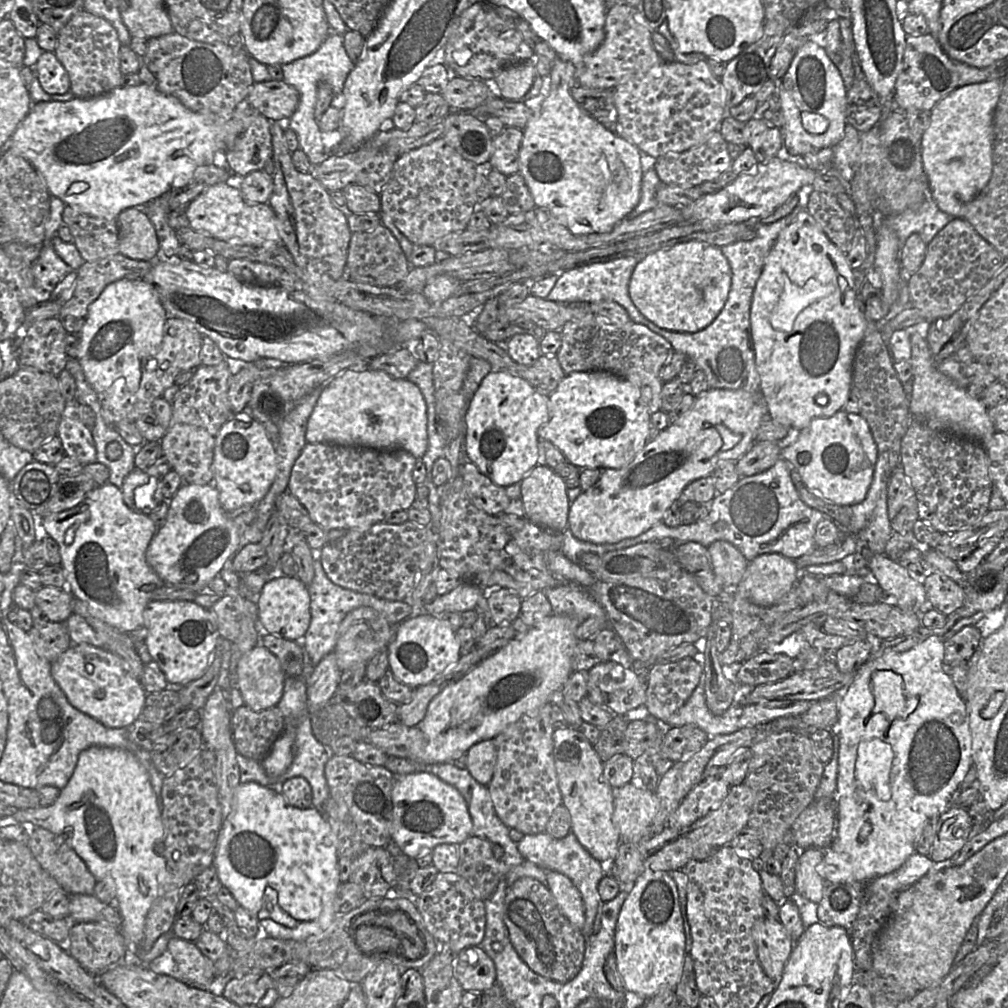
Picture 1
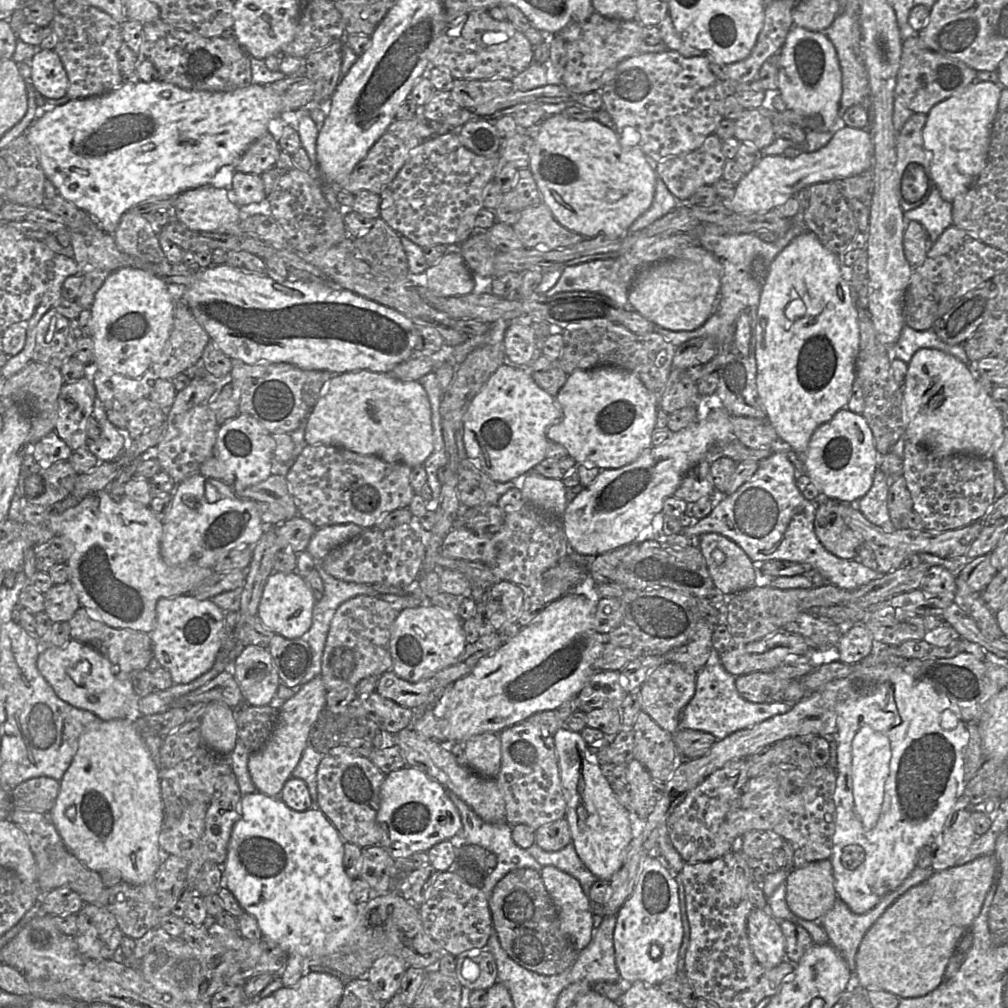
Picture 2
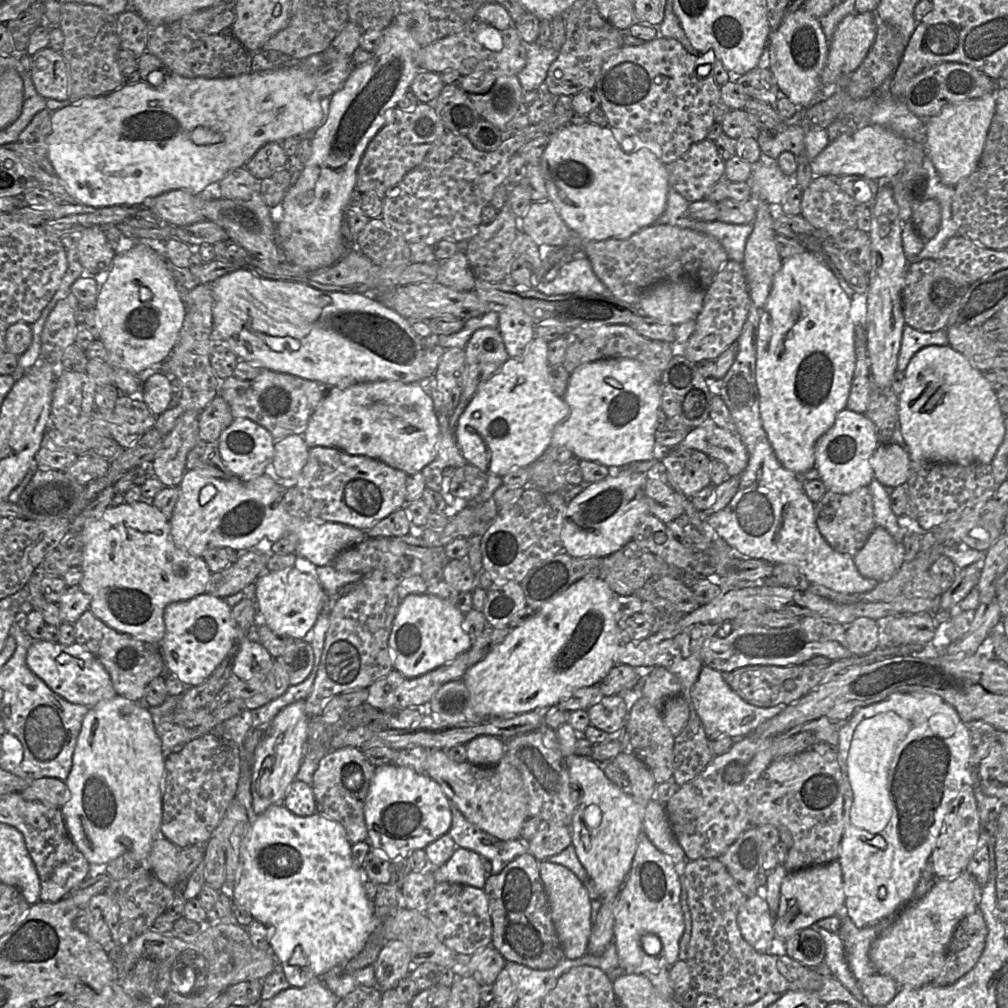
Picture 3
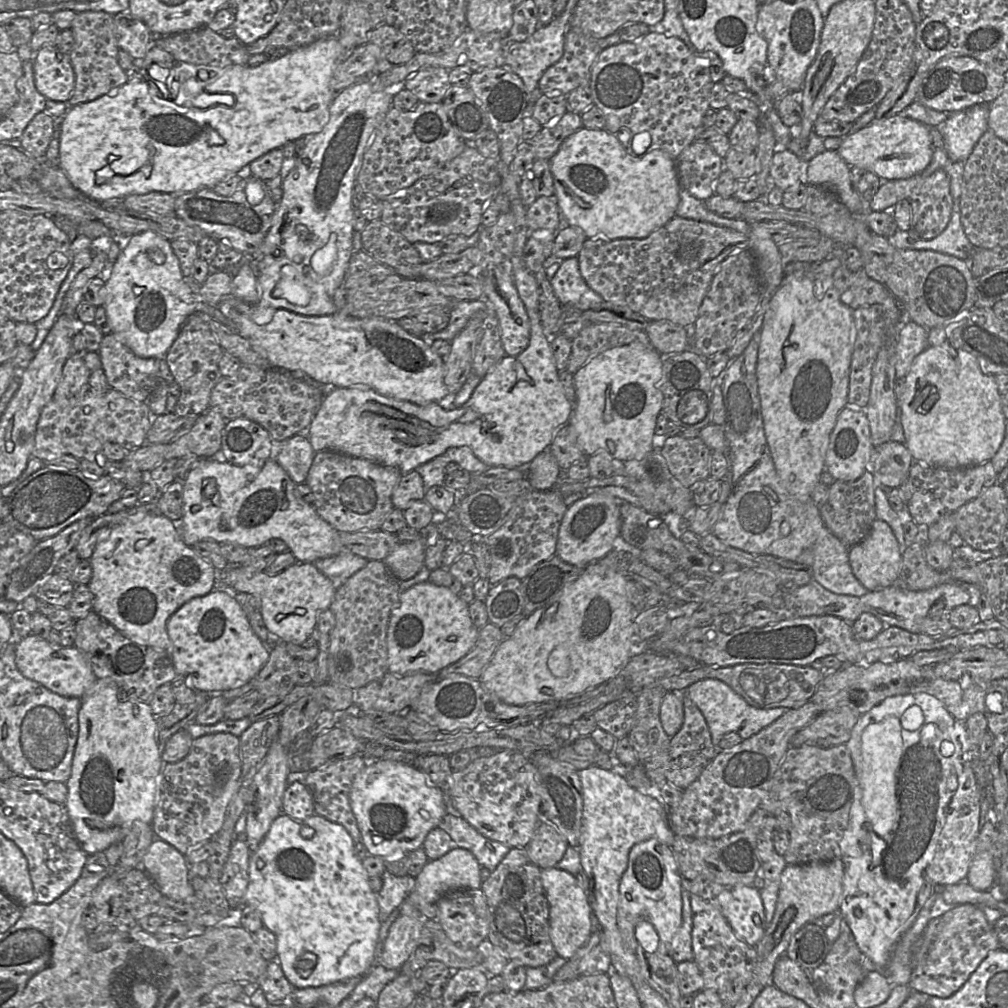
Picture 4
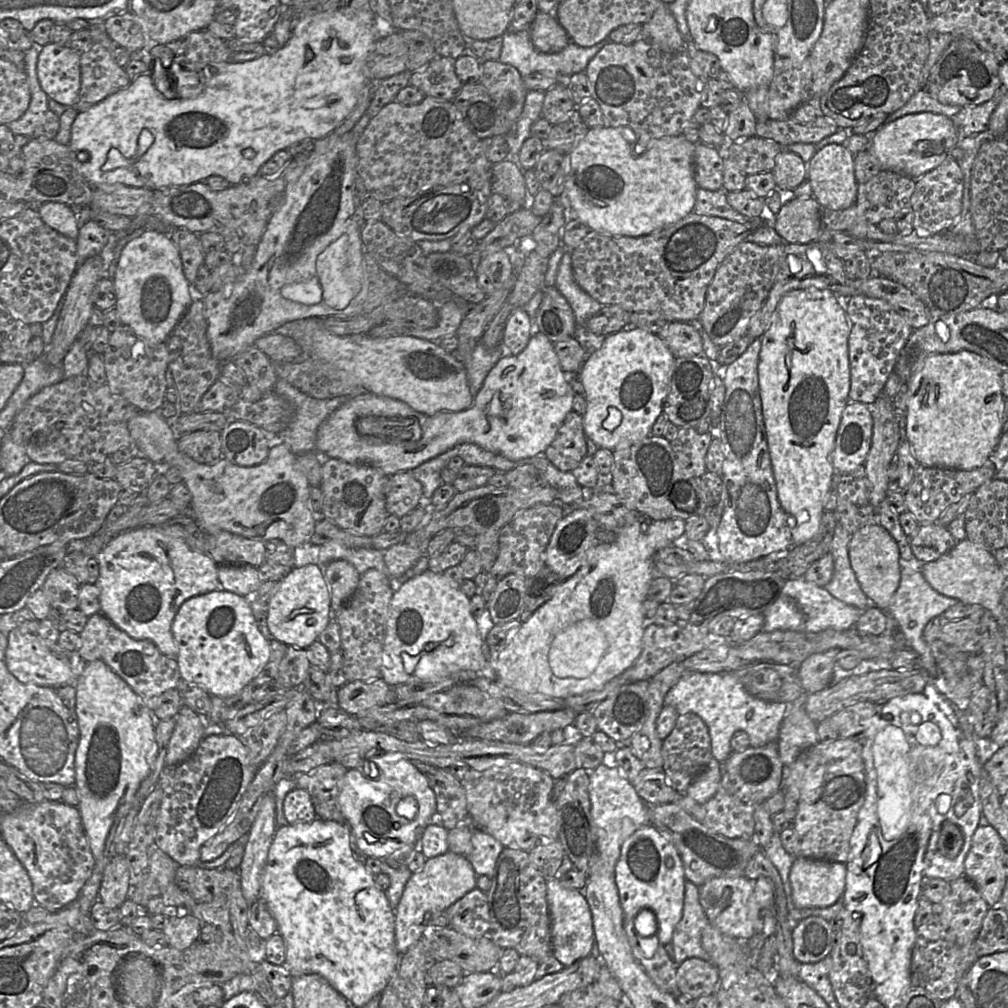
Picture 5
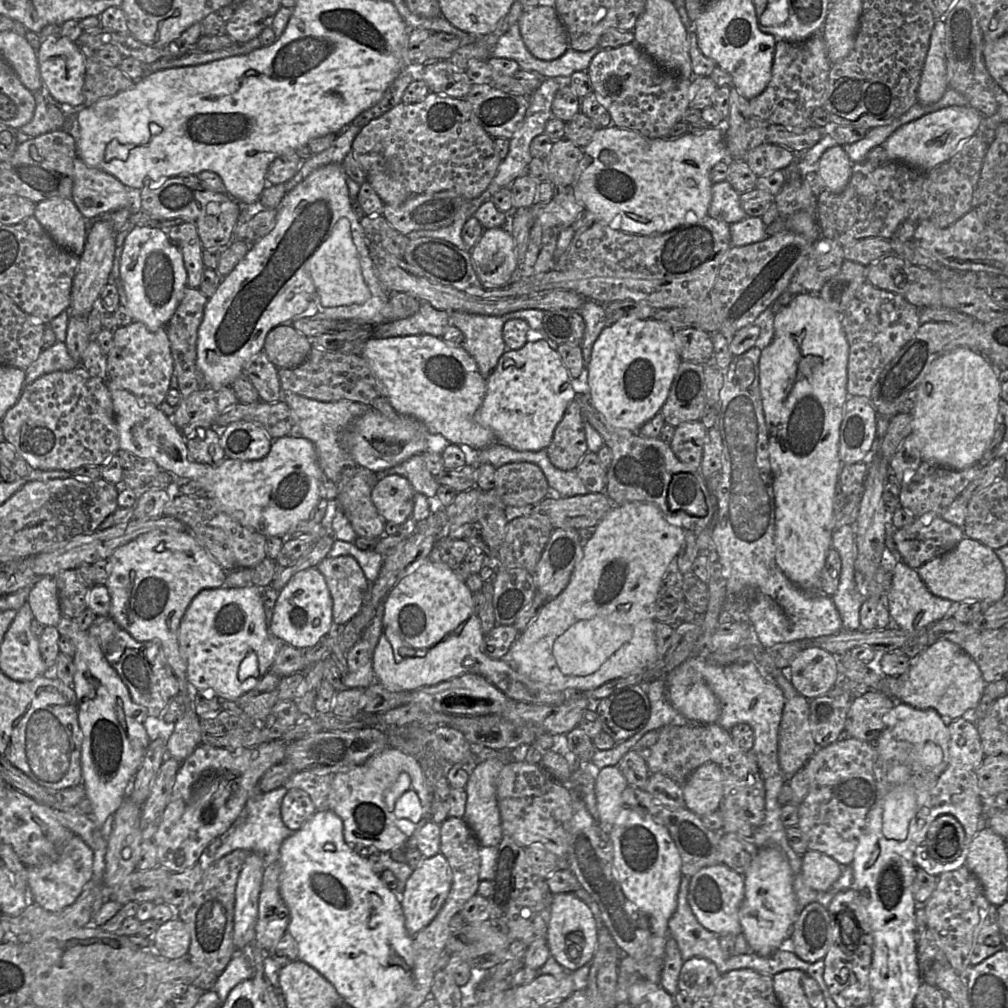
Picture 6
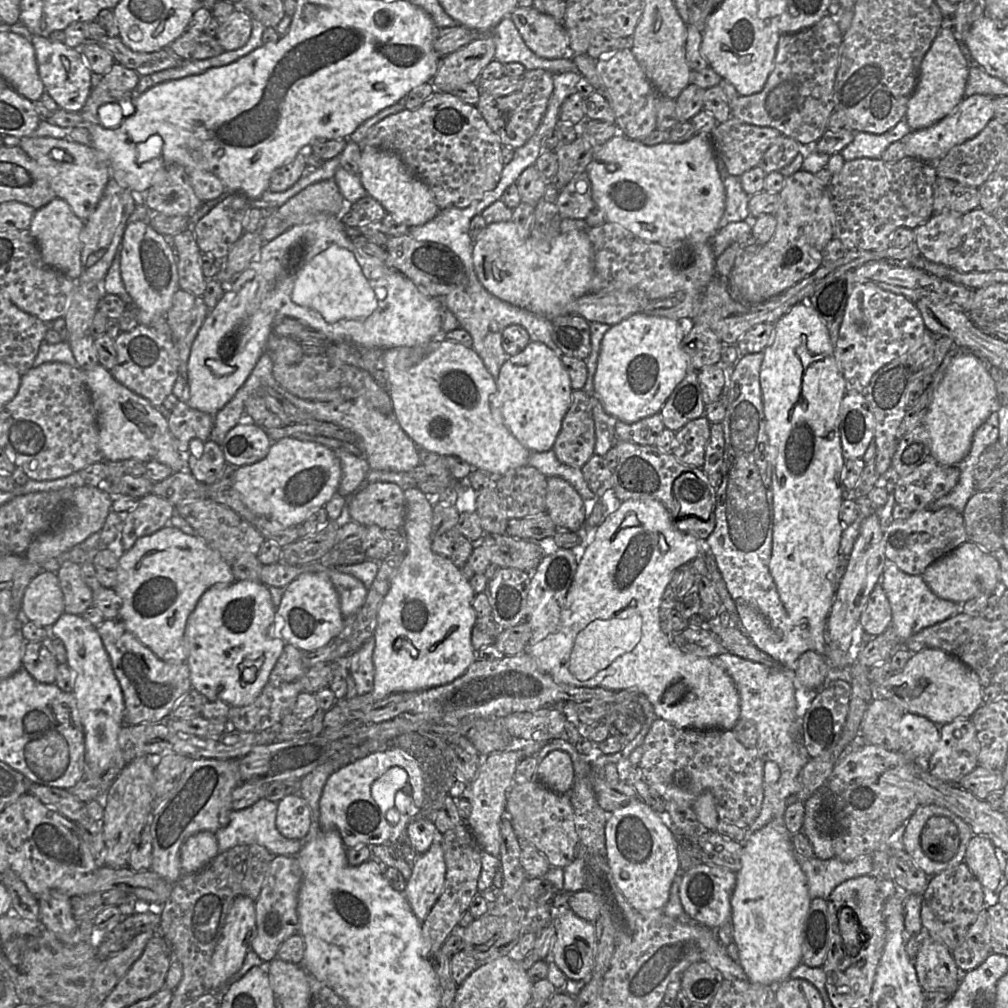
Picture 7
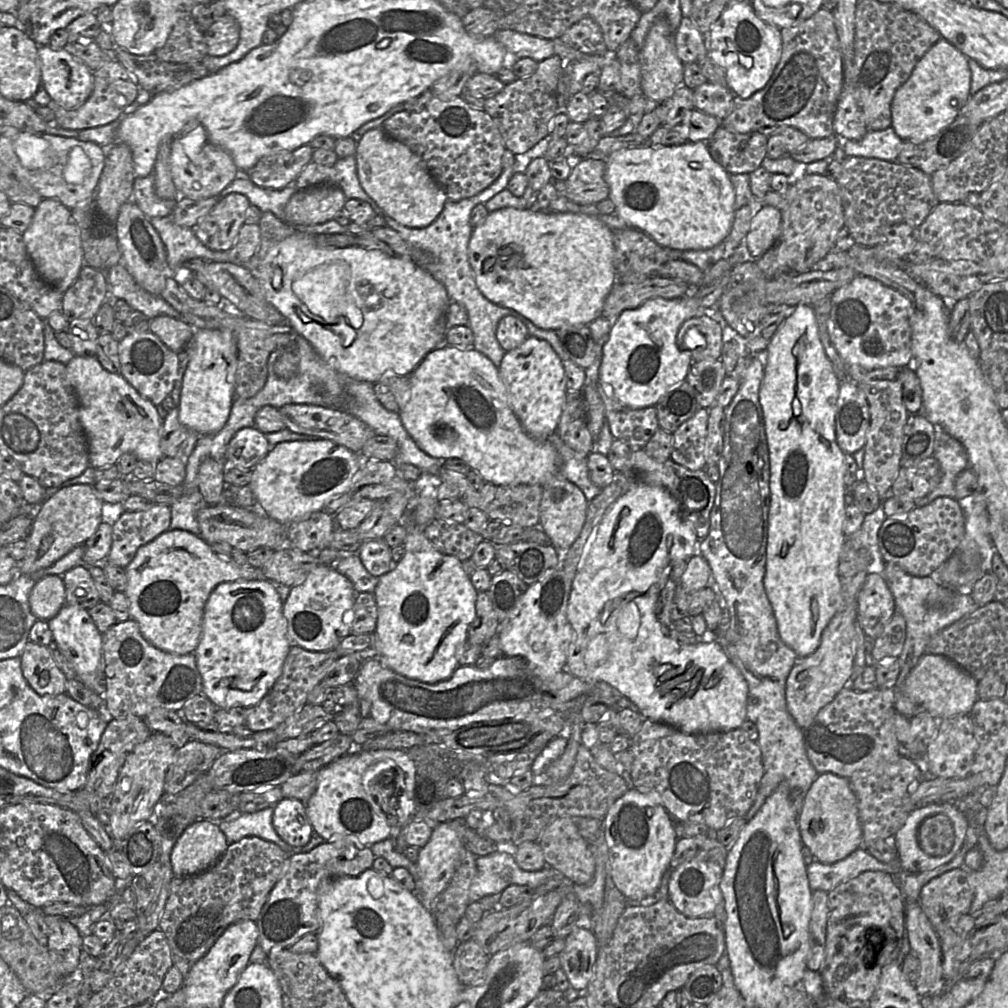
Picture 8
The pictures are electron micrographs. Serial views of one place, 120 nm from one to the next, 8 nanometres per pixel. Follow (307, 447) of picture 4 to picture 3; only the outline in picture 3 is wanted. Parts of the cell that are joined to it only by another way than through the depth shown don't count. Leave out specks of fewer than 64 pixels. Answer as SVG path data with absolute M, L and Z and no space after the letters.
M292 434L275 441L272 466L284 480L297 480L309 458L309 447L303 435Z

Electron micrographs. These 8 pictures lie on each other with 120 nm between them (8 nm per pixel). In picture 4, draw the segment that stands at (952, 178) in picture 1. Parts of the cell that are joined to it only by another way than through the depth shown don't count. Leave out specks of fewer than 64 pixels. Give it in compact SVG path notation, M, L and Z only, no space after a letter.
M974 105L955 113L937 126L950 160L966 162L980 137L988 130L988 105Z

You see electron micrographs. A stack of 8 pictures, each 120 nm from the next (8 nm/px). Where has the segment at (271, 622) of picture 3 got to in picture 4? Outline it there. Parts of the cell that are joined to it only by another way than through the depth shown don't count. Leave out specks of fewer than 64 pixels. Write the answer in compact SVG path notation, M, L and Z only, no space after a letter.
M297 563L277 575L256 572L236 581L232 588L236 592L254 594L261 599L262 618L267 630L284 642L304 643L313 633L318 615L330 605L337 589L331 580L321 573L313 563Z

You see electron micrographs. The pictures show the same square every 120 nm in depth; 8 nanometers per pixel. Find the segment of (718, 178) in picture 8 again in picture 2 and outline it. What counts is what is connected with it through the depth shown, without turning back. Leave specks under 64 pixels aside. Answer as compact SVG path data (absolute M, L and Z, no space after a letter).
M561 113L546 116L544 120L532 128L531 133L534 138L532 147L532 156L529 168L533 174L536 184L542 194L542 201L549 207L554 218L567 229L581 234L585 238L594 238L598 235L606 235L607 237L621 237L629 232L629 227L643 213L645 213L652 205L655 189L656 189L656 171L651 168L646 159L646 154L642 151L639 145L626 148L621 144L621 140L616 131L609 128L598 120L587 119L577 120L568 118Z

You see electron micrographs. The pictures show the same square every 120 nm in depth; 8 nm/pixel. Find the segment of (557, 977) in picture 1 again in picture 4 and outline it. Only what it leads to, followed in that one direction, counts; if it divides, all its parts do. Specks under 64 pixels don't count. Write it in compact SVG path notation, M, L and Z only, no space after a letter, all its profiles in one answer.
M513 847L482 882L481 889L485 894L489 909L488 939L499 947L508 959L517 959L525 967L542 967L557 956L550 939L549 904L542 885L541 870L535 865L525 848Z

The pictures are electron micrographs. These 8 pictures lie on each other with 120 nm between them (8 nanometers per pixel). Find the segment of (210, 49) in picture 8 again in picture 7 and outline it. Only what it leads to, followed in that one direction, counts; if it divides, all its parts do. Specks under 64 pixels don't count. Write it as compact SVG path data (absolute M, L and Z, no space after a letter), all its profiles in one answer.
M234 10L220 23L216 39L225 51L242 47L252 31L252 17L246 11Z

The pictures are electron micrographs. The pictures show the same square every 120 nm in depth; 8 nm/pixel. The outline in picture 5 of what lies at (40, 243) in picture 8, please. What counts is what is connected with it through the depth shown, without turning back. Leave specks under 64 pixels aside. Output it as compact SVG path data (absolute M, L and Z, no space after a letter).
M45 202L37 207L37 211L44 223L58 233L76 240L79 224L75 215L75 208L59 202Z

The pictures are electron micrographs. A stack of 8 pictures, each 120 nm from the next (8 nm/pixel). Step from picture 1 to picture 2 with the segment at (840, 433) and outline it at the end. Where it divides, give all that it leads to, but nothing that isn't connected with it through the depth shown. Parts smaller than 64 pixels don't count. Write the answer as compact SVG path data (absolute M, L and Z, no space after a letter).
M842 408L830 421L814 431L801 459L805 465L805 473L824 498L856 503L873 484L878 469L878 456L874 436L866 419L862 414Z

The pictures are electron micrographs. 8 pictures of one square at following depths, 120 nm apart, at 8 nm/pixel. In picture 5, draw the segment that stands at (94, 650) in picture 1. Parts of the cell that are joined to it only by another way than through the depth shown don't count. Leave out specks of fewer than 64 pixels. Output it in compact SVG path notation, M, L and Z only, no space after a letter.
M13 628L8 634L5 662L10 673L21 683L36 684L44 687L61 687L75 685L80 667L71 667L55 657L50 648L34 633L23 633Z

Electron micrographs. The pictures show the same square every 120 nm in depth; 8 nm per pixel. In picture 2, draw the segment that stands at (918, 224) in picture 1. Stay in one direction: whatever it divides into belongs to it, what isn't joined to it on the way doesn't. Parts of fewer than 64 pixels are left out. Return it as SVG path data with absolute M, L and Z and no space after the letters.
M934 185L928 199L919 207L904 212L907 222L919 222L927 231L930 243L933 244L939 236L953 224L952 203L944 200L938 187Z

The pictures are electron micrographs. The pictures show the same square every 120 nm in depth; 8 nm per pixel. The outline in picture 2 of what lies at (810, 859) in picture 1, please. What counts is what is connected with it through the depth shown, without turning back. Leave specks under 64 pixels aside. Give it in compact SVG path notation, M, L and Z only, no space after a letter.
M830 859L792 869L785 883L790 911L804 920L821 920L837 898Z

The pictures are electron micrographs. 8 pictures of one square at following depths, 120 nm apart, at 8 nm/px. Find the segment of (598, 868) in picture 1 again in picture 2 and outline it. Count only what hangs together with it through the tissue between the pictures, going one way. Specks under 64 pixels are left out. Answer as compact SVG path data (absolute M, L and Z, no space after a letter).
M572 842L555 852L544 851L535 843L526 850L541 866L556 867L577 879L587 896L594 882L598 880L581 861Z

